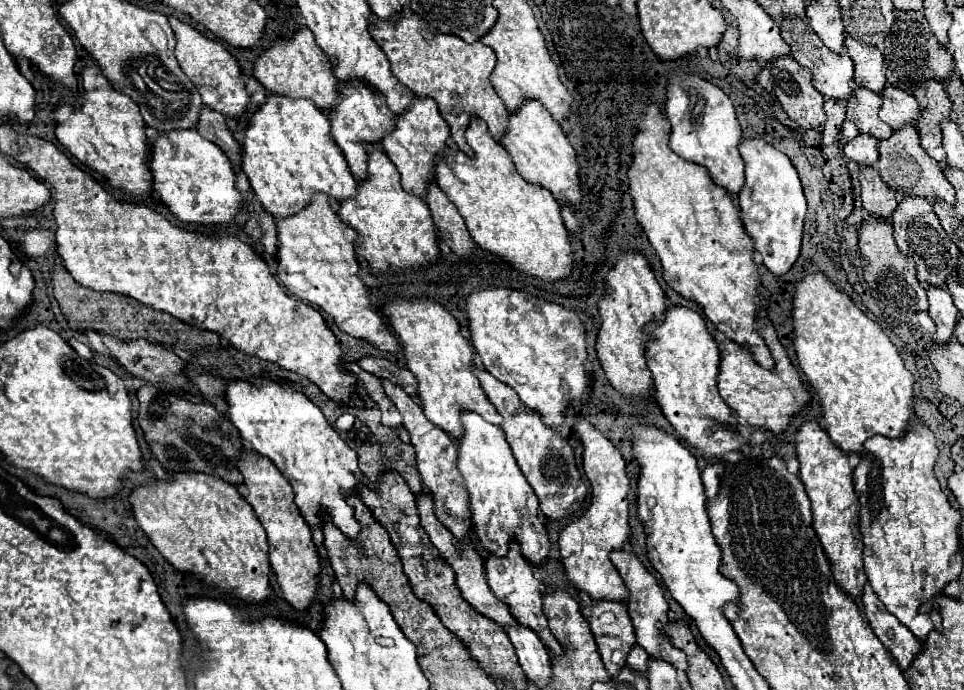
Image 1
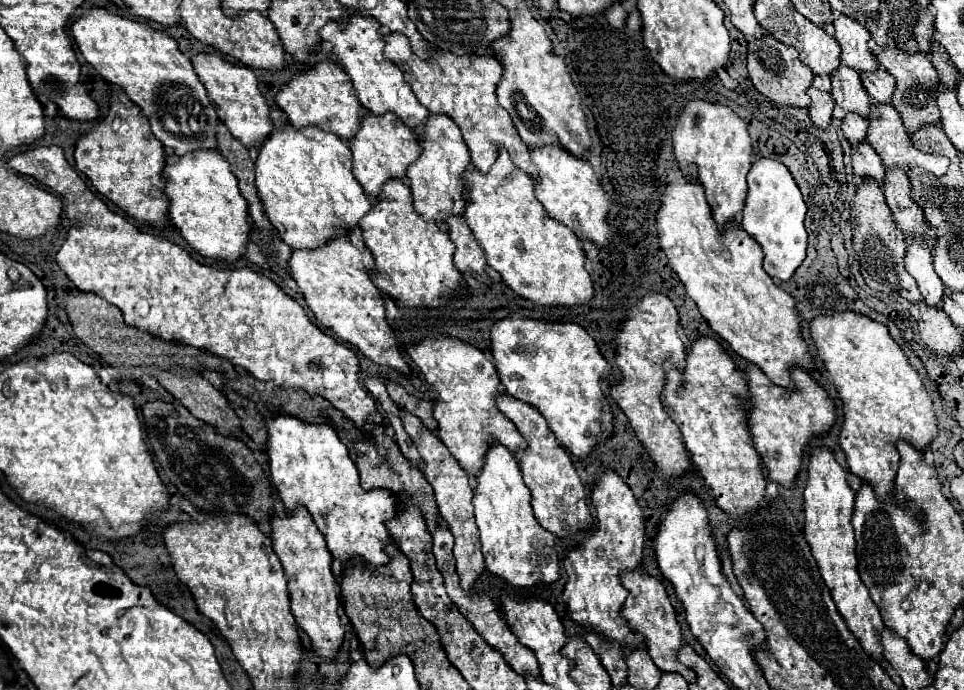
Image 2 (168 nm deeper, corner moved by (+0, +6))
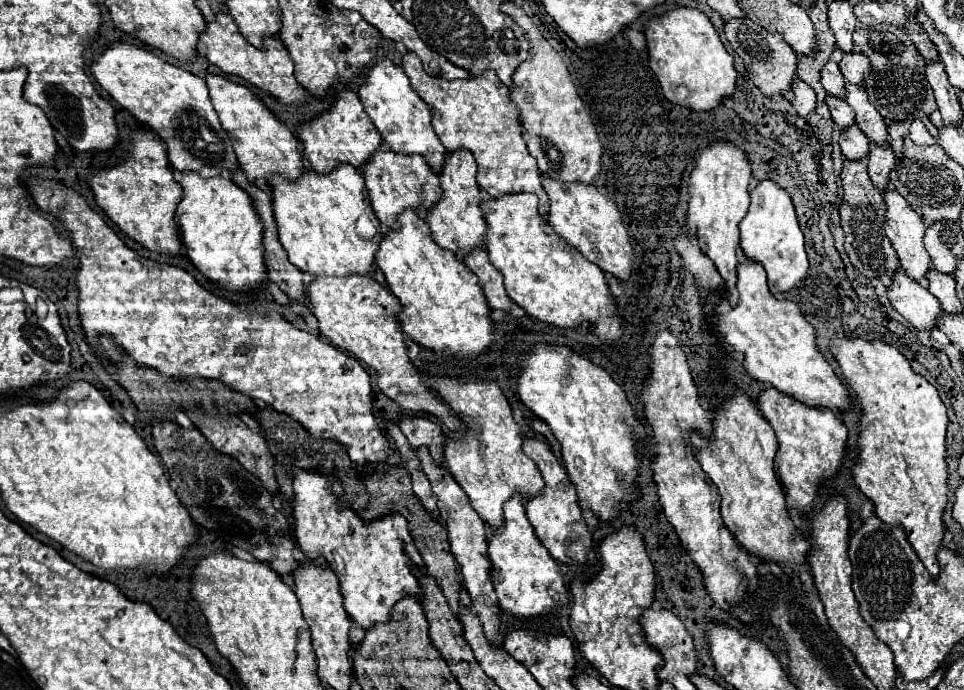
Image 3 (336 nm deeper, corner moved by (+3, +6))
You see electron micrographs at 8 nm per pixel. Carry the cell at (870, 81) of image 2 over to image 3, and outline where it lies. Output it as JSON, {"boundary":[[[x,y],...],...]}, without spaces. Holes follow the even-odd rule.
{"boundary":[[[845,52],[839,60],[839,70],[843,78],[851,84],[863,84],[863,78],[871,72],[869,58],[865,58],[861,52]]]}

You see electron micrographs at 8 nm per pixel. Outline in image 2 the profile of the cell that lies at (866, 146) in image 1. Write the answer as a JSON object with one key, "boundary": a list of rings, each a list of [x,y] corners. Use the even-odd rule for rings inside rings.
{"boundary":[[[846,114],[846,118],[842,120],[842,126],[846,126],[846,132],[854,132],[854,144],[860,144],[866,140],[868,134],[868,126],[870,122],[866,122],[862,116],[858,114]]]}

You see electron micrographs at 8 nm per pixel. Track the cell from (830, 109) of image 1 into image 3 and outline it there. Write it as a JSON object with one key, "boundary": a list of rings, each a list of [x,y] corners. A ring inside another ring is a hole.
{"boundary":[[[795,78],[795,82],[791,84],[793,90],[793,108],[799,116],[807,118],[813,110],[815,110],[815,92],[811,90],[811,86],[807,86],[803,80]]]}

